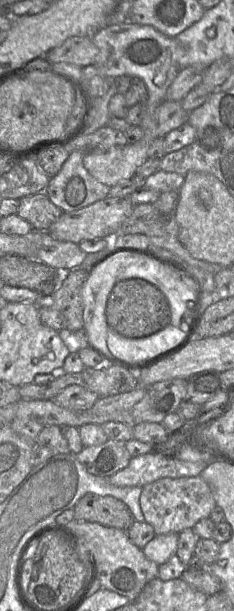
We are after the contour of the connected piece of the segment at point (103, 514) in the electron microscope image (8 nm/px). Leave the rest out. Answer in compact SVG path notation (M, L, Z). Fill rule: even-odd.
M88 493L74 506L75 520L95 522L127 531L135 522L129 507L112 496Z

